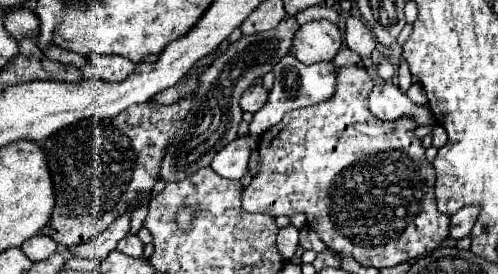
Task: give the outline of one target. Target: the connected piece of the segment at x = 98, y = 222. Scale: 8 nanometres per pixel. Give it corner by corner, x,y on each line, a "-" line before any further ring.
187,96
173,104
157,104
151,100
131,106
127,112
117,114
109,124
103,124
99,128
89,128
89,120
81,120
47,138
43,142
43,148
49,160
57,194
57,204
51,216
51,238
61,246
75,246
87,242
89,238
109,228
113,220
121,218
133,202
145,198
159,180
159,166
163,162
163,154
175,138
175,132
183,126
183,118
189,114
191,104
193,96

